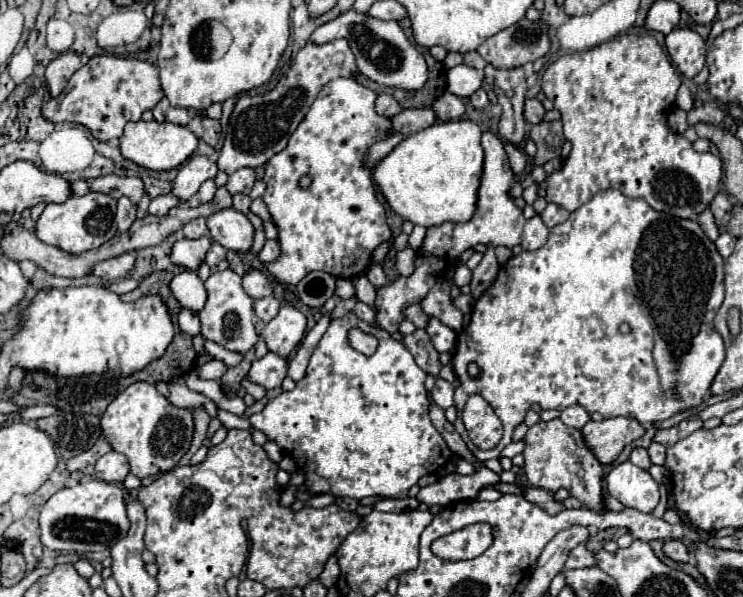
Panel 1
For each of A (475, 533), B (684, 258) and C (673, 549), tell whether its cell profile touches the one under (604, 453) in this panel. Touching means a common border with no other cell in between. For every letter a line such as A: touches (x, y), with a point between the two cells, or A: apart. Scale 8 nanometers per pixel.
A: apart
B: touches (625, 417)
C: apart

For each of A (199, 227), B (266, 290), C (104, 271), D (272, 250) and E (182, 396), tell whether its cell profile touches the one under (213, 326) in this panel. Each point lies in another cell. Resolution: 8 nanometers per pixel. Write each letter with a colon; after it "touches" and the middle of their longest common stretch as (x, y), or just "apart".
A: apart
B: touches (245, 291)
C: apart
D: apart
E: apart

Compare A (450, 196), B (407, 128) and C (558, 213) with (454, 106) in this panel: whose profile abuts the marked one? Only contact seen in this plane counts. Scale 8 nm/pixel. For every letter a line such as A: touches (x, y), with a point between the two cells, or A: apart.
A: touches (448, 121)
B: touches (434, 113)
C: apart

